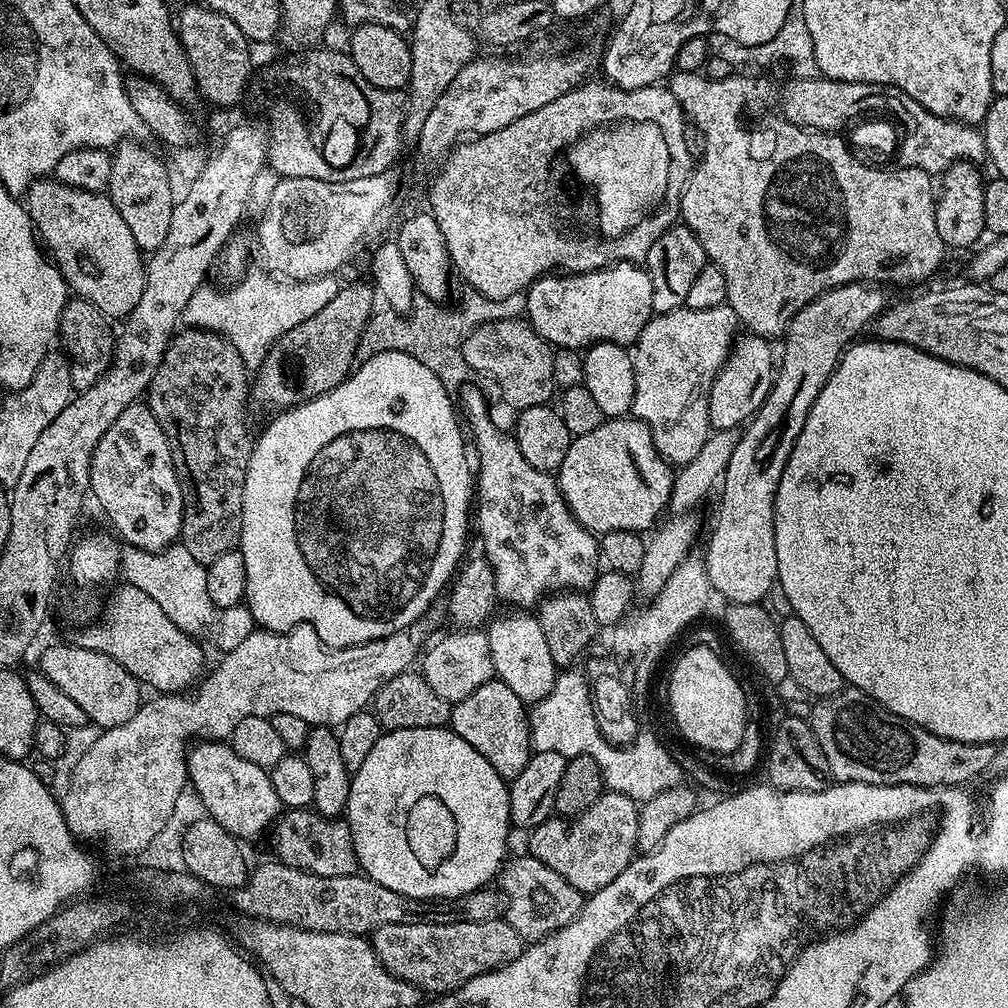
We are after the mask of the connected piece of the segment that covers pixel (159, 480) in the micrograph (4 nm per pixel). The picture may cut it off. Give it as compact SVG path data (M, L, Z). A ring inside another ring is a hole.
M132 403L129 408L122 410L122 414L118 414L118 418L114 418L114 426L110 426L106 434L102 434L90 462L90 492L94 500L96 496L101 510L108 515L109 522L116 527L115 535L127 547L161 552L179 541L184 525L182 490L176 477L176 468L172 464L170 442L162 426L158 426L158 418L154 418L147 403Z

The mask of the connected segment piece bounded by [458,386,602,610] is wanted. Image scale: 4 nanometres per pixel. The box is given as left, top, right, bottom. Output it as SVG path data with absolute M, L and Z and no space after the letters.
M468 386L459 393L458 404L468 415L468 424L472 427L472 436L470 432L470 440L476 443L476 452L474 448L474 456L480 459L480 468L478 464L478 512L480 508L480 540L484 543L482 548L483 555L488 557L490 566L494 570L494 578L496 582L496 595L501 601L509 600L509 605L515 606L520 610L531 609L537 602L544 600L549 594L563 592L565 590L588 590L595 584L598 573L602 568L600 559L600 545L598 543L597 533L591 532L588 528L583 528L578 522L578 518L574 518L574 514L570 510L570 506L564 500L564 495L560 493L560 485L557 477L551 472L543 472L534 466L530 466L530 462L526 462L526 458L522 458L522 450L518 450L518 442L512 432L504 432L492 420L490 415L490 405L486 399L485 389L472 388Z

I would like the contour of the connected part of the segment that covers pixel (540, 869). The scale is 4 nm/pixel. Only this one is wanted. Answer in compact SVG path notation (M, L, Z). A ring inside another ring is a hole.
M531 854L523 855L513 855L501 868L498 887L508 899L508 924L514 926L514 930L518 930L525 941L535 942L562 930L575 916L579 916L584 909L586 896L585 893L574 890L574 886L570 886L570 882L566 882L562 874L538 862L538 858Z

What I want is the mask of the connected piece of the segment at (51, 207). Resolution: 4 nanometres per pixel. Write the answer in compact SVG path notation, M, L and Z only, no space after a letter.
M41 178L28 187L26 207L43 247L60 269L69 289L89 300L105 318L126 318L131 314L134 306L138 306L138 298L142 298L142 290L146 286L146 256L141 252L138 242L134 242L130 226L126 226L112 199L104 192L87 192L66 186L55 178Z

